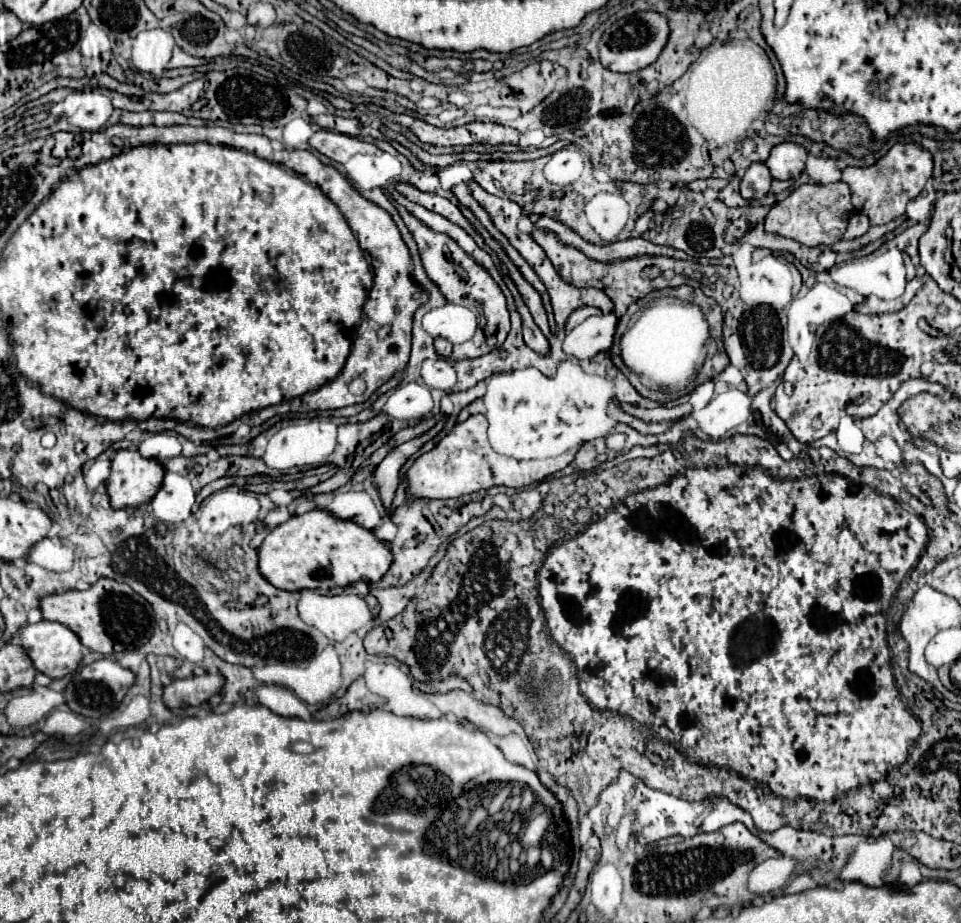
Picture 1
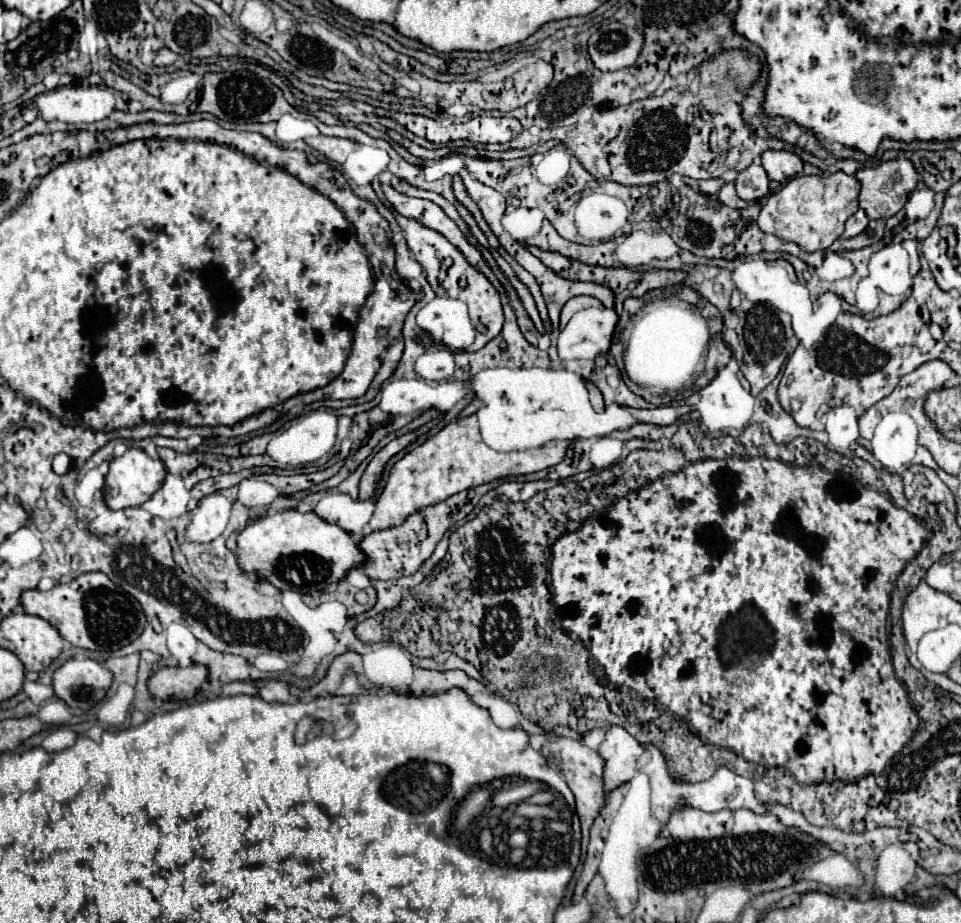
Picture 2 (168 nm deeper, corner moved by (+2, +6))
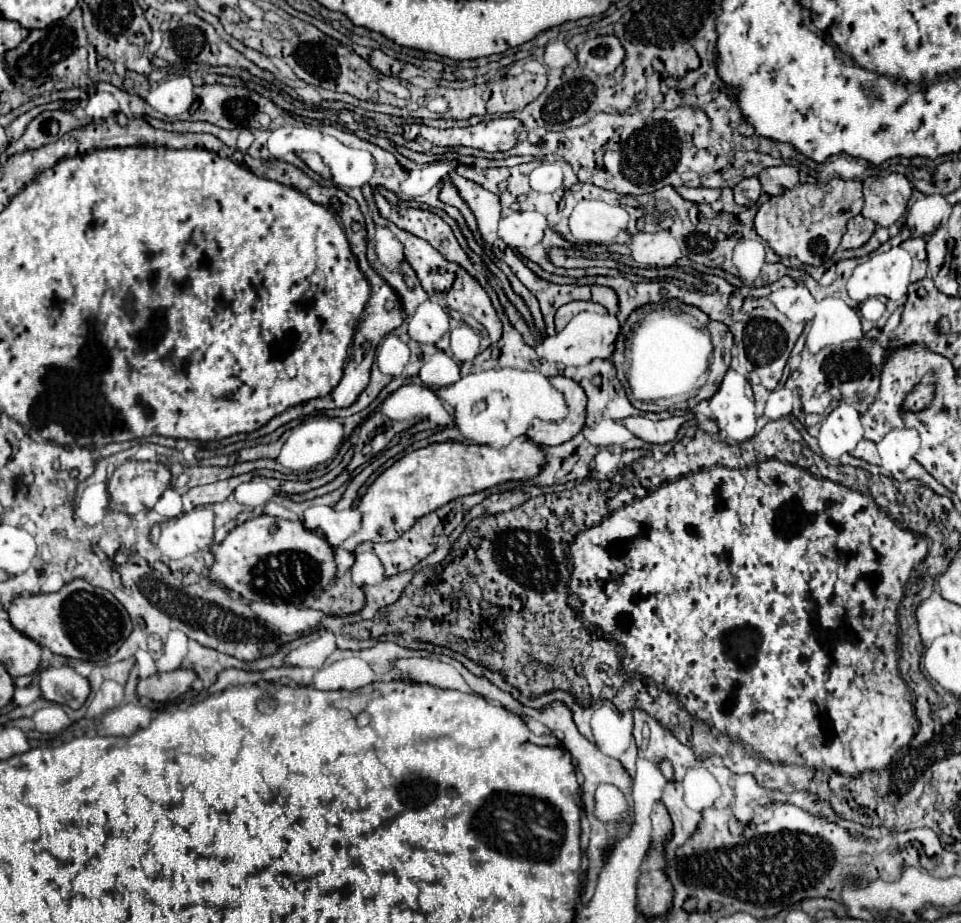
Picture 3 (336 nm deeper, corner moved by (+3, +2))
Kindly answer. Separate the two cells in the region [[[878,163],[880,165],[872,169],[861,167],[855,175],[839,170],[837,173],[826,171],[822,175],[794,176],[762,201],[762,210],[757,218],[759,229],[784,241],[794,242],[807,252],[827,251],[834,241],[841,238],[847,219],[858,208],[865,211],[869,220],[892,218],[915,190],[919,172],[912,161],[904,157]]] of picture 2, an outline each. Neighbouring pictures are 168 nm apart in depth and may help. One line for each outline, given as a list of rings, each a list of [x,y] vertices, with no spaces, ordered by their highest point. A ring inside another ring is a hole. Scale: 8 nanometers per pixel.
[[[890,159],[889,161],[878,161],[878,167],[866,169],[866,166],[861,167],[853,175],[860,182],[859,191],[859,208],[865,211],[869,220],[873,219],[889,219],[900,211],[910,193],[915,190],[916,184],[919,182],[919,172],[915,169],[910,159]]]
[[[840,170],[837,173],[826,171],[822,175],[794,176],[762,201],[757,224],[763,233],[794,242],[807,252],[827,251],[841,238],[847,219],[858,211],[860,187],[856,177]]]

